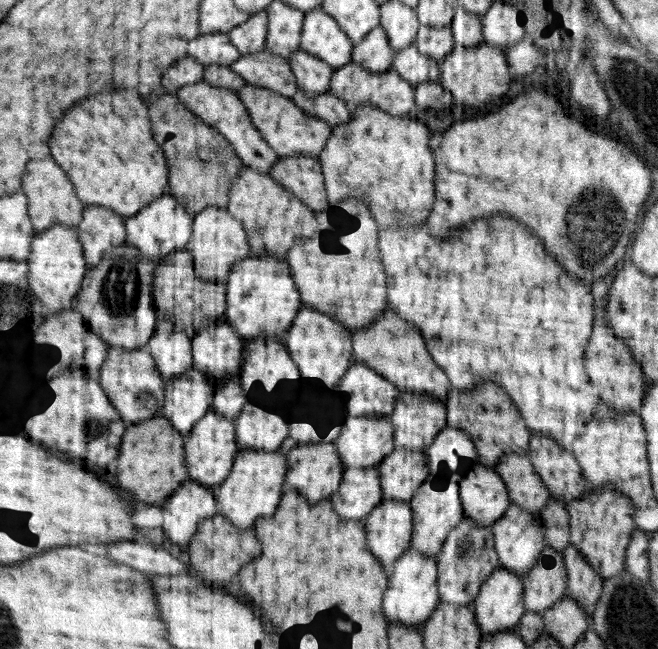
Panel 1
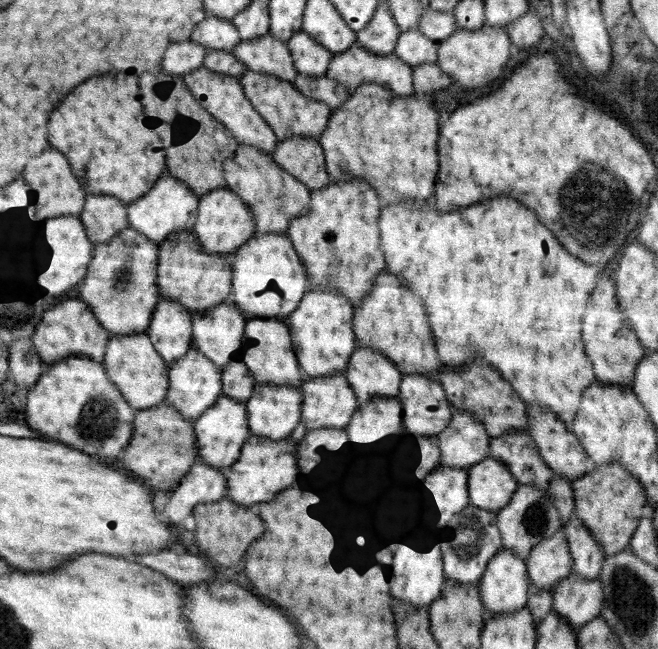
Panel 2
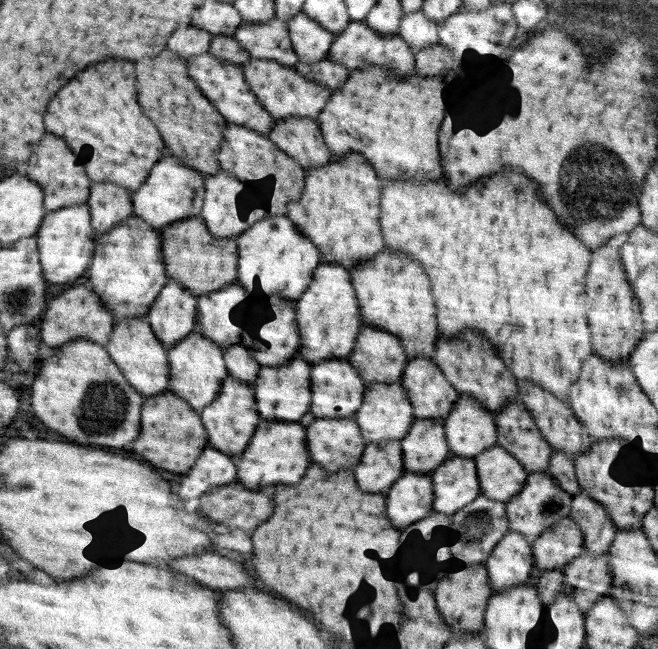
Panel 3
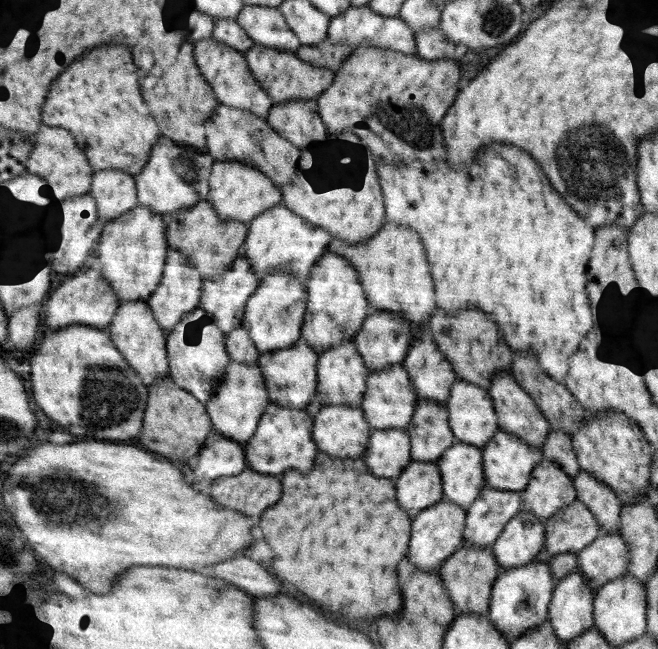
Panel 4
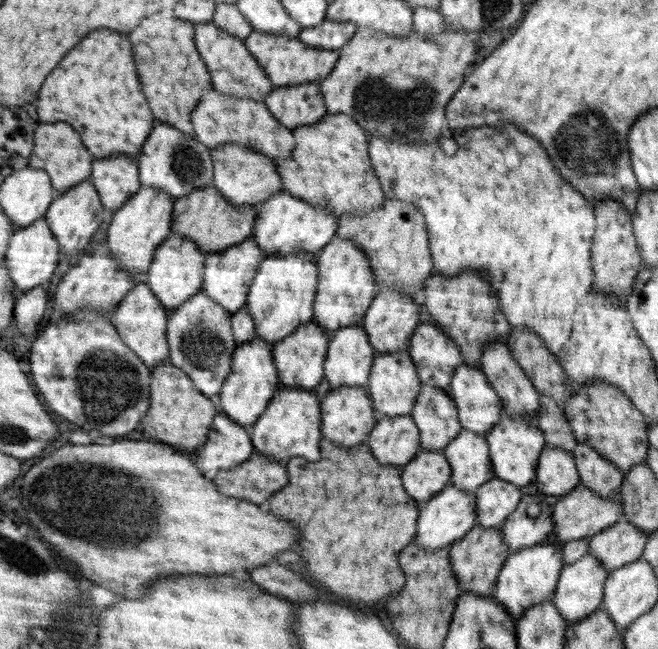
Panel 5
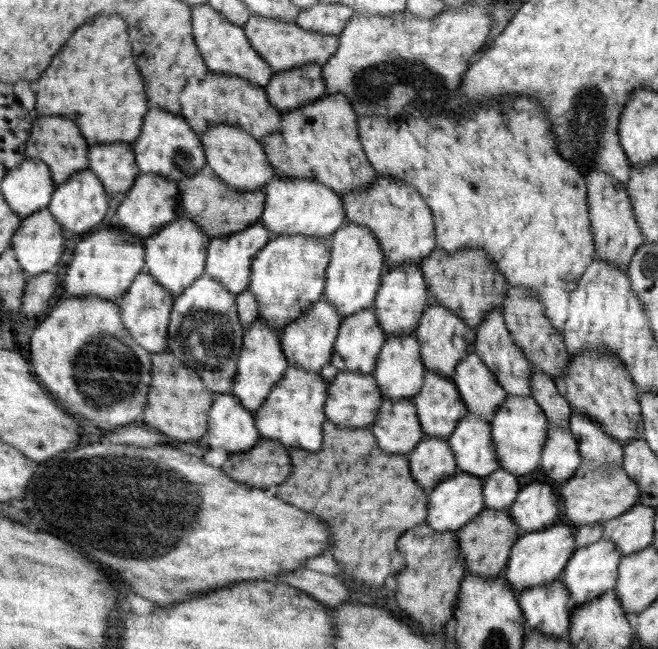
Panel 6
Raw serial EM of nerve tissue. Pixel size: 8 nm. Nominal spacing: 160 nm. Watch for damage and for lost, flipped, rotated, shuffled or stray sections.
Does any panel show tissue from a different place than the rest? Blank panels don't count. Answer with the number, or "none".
none

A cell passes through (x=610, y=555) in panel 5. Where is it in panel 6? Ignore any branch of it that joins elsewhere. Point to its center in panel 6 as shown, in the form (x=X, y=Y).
(x=631, y=533)

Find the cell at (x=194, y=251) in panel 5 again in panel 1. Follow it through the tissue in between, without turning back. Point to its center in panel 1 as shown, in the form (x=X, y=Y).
(x=170, y=348)

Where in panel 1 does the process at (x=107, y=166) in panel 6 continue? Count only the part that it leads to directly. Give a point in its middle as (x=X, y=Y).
(x=102, y=228)

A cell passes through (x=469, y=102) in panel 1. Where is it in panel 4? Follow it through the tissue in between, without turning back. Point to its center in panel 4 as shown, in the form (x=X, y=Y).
(x=483, y=18)

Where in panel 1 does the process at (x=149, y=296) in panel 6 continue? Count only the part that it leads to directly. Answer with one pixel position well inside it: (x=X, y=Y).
(x=130, y=377)

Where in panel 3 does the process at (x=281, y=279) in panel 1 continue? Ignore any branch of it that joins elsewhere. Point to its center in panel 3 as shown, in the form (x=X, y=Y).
(x=275, y=259)

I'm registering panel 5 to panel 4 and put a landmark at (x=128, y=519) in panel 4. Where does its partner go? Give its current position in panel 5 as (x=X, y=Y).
(x=128, y=519)

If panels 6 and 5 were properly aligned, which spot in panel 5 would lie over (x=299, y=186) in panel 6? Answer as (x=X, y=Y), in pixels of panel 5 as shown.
(x=299, y=186)

